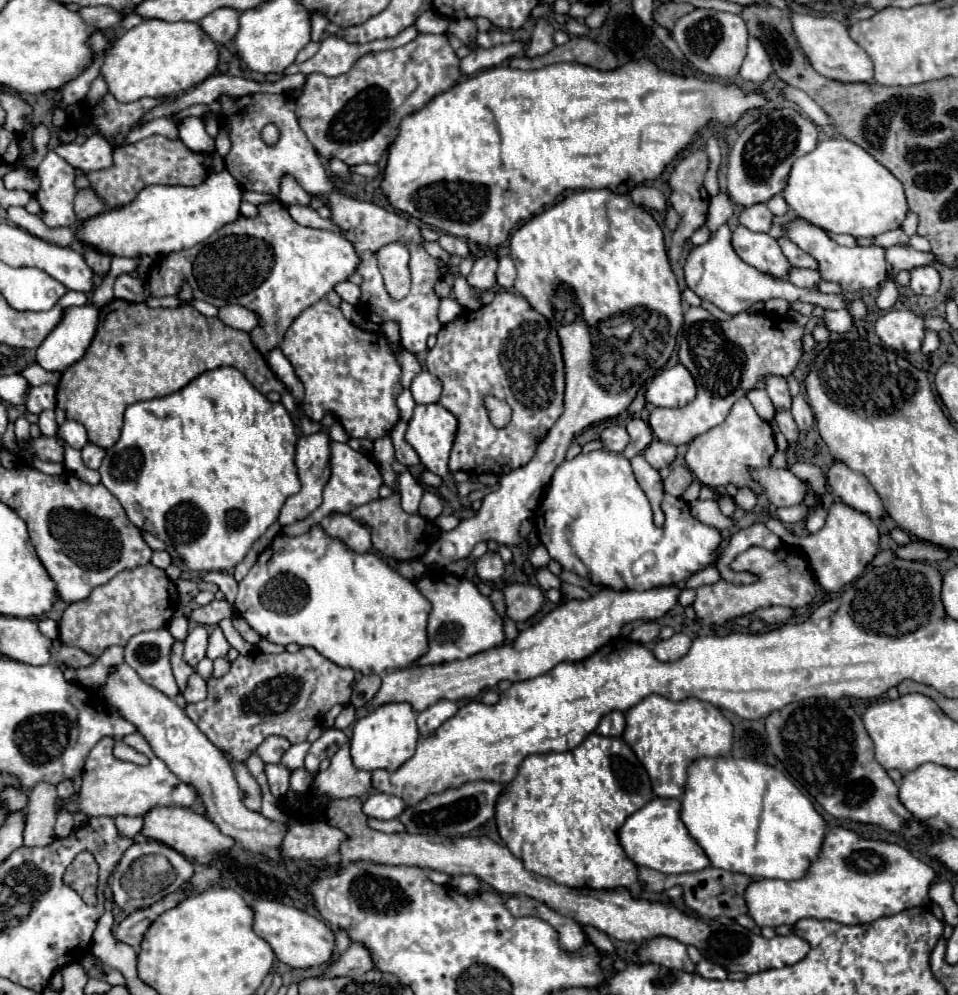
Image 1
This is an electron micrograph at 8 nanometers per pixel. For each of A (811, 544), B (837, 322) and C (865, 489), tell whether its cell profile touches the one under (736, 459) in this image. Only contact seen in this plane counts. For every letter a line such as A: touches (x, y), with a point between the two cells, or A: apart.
A: apart
B: apart
C: apart

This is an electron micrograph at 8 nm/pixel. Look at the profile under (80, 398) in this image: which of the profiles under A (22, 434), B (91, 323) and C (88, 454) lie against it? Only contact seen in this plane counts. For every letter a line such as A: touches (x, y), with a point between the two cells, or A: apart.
A: apart
B: touches (89, 343)
C: touches (97, 445)

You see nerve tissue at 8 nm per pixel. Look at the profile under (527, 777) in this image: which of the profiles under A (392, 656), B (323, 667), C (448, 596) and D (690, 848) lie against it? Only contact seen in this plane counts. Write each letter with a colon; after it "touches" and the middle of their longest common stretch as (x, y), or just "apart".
A: apart
B: apart
C: apart
D: touches (619, 828)

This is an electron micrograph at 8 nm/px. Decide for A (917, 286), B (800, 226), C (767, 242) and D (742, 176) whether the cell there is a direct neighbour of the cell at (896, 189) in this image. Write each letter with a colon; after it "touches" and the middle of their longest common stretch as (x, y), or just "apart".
A: apart
B: touches (810, 222)
C: apart
D: touches (795, 160)

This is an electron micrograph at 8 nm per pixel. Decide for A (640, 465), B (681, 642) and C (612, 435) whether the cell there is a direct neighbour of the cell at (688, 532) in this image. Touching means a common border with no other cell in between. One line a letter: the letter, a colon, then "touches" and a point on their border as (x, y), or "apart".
A: touches (644, 493)
B: apart
C: touches (611, 451)

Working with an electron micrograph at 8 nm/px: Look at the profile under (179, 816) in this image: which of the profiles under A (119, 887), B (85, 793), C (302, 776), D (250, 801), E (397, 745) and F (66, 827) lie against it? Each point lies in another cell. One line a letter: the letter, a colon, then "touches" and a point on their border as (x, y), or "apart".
A: touches (167, 846)
B: touches (167, 805)
C: apart
D: apart
E: apart
F: apart

